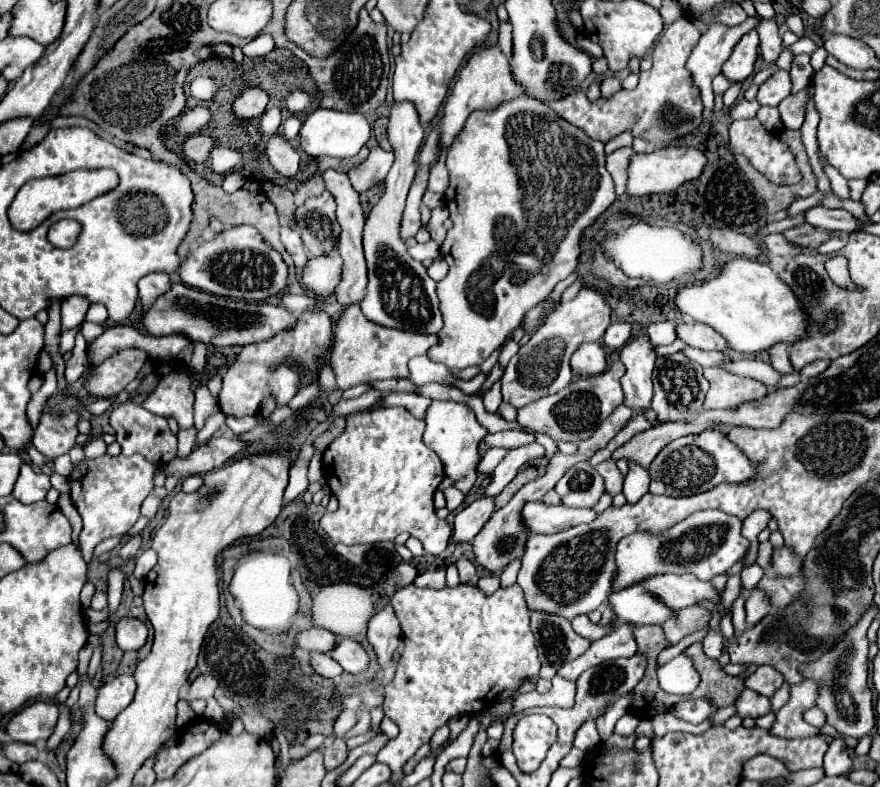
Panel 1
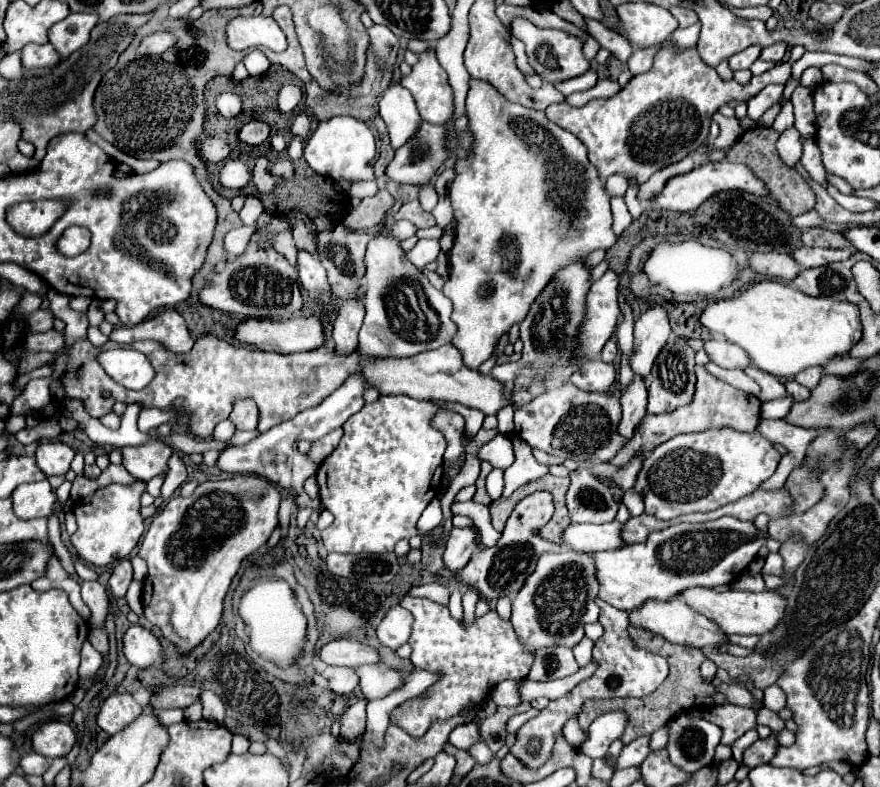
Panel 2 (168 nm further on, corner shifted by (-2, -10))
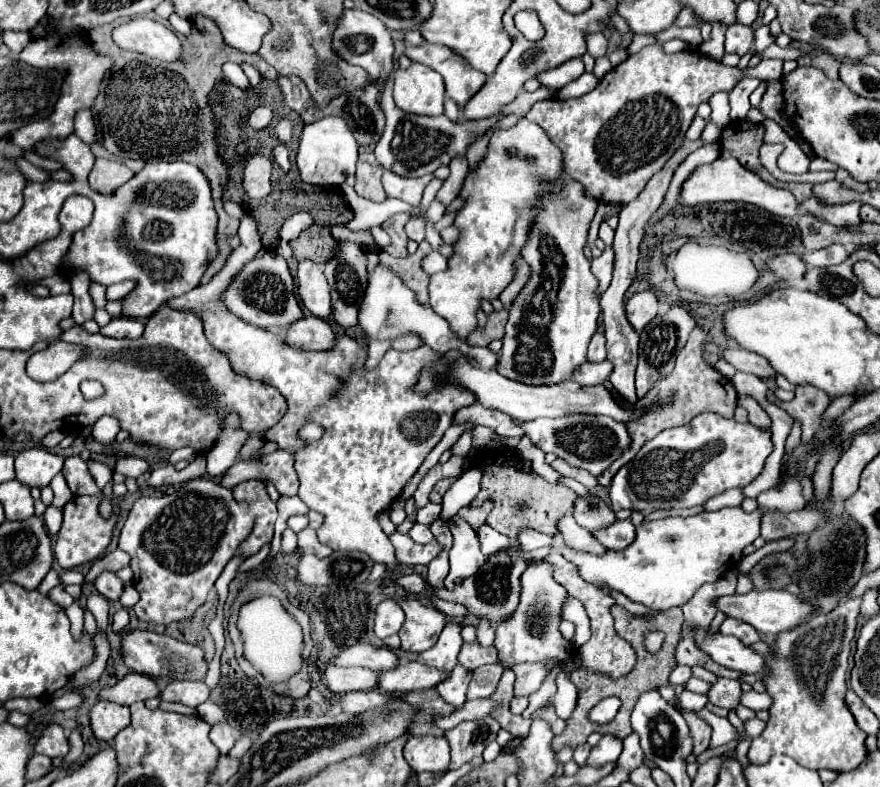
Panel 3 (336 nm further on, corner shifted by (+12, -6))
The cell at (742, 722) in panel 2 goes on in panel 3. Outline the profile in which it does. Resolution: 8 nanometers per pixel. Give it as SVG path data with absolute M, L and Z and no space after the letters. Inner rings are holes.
M683 711L683 717L689 723L689 729L693 731L693 753L701 755L709 747L711 725L703 721L695 711Z

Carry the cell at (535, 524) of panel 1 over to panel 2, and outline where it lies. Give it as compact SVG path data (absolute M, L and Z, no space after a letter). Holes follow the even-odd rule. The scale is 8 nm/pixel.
M611 521L605 525L587 525L587 523L571 523L563 533L563 545L573 547L575 551L605 551L625 547L621 537L623 525L619 521Z

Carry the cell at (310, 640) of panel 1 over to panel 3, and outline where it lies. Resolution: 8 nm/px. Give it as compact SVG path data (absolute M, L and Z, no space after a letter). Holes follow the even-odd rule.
M355 643L349 647L343 647L337 657L329 661L331 665L341 665L341 667L365 667L373 671L383 671L389 667L395 667L399 663L397 655L387 649L387 647L373 647L367 643Z

